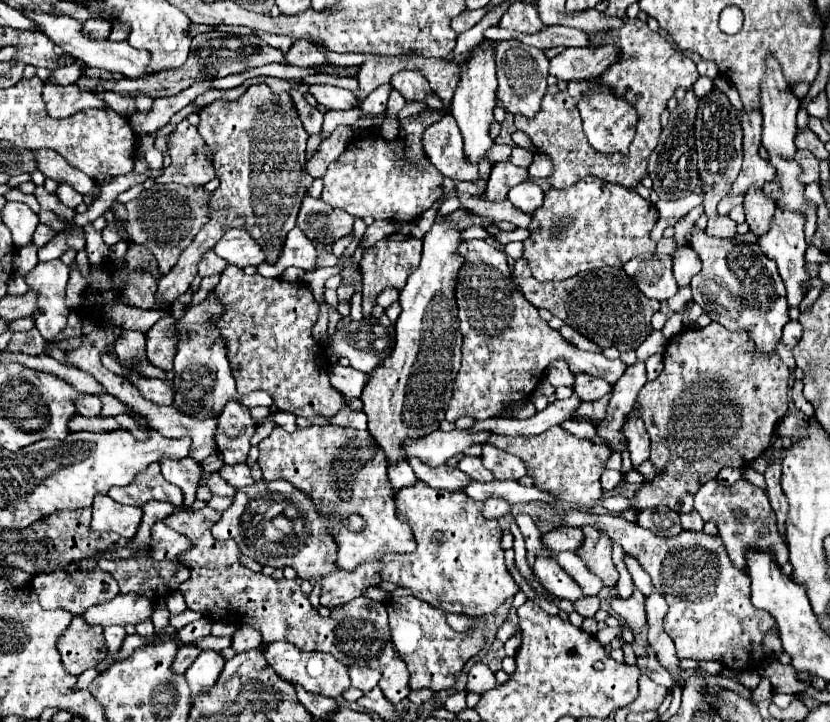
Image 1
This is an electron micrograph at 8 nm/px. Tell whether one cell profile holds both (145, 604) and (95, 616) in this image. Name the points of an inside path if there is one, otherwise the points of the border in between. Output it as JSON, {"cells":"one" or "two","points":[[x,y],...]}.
{"cells":"one","points":[[130,611]]}

